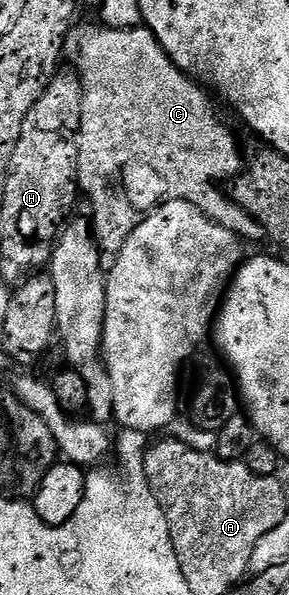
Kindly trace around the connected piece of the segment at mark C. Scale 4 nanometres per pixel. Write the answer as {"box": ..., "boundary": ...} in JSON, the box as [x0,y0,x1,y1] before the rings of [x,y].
{"box":[67,24,265,259],"boundary":[[[100,24],[70,28],[67,38],[68,52],[77,56],[76,72],[81,78],[84,94],[81,107],[81,132],[77,135],[77,184],[80,192],[89,197],[94,211],[91,228],[94,241],[102,256],[112,259],[123,249],[135,223],[122,223],[117,212],[110,207],[109,179],[105,174],[121,169],[128,201],[139,213],[147,213],[162,204],[166,197],[189,201],[215,223],[227,227],[236,237],[246,242],[262,240],[265,232],[261,224],[239,203],[227,195],[217,184],[236,178],[243,160],[237,154],[237,137],[217,118],[217,109],[210,94],[192,77],[186,77],[149,29],[107,29]]]}

